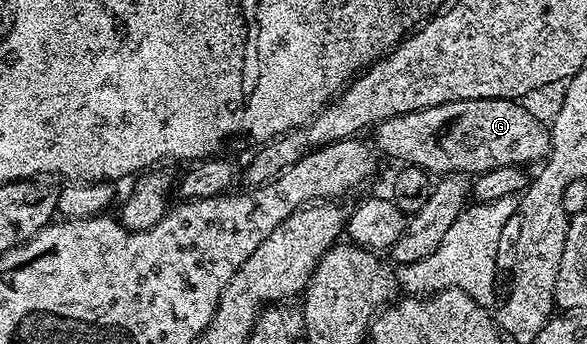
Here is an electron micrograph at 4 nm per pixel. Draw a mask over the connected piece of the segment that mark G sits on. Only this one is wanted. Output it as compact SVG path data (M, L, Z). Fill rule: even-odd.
M496 97L495 99L467 99L466 101L448 101L442 105L436 105L435 107L427 107L426 109L420 109L419 111L411 111L410 113L404 113L402 117L391 117L386 121L380 121L372 130L373 141L372 144L376 146L378 150L382 149L389 157L394 157L395 160L401 161L406 166L420 166L429 175L444 175L447 173L464 173L466 175L476 175L478 173L490 173L493 169L498 169L504 165L521 165L526 163L525 161L533 161L537 157L537 145L542 147L549 145L549 130L546 122L541 122L535 114L529 109L524 109L522 102L517 99L510 99L508 97Z

